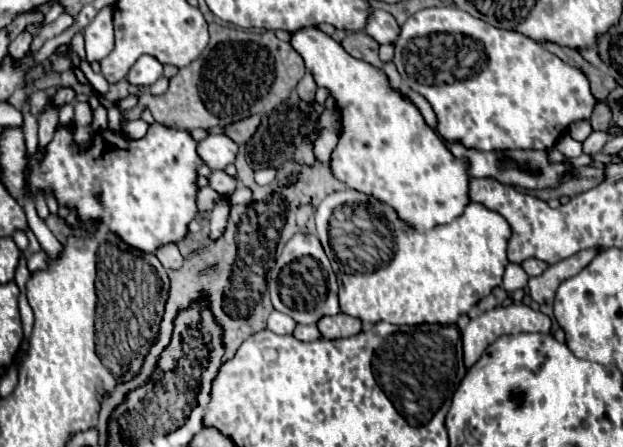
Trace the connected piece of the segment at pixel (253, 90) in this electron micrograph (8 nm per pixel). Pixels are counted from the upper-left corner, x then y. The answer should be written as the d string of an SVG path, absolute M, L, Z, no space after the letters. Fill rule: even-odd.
M212 23L206 51L190 63L190 67L182 67L178 75L170 79L168 91L162 97L144 93L136 107L120 109L120 119L126 123L142 119L142 111L148 109L156 123L170 129L190 131L196 127L224 127L254 113L268 113L278 107L294 91L304 71L302 57L290 43L276 39L272 31L248 33Z

